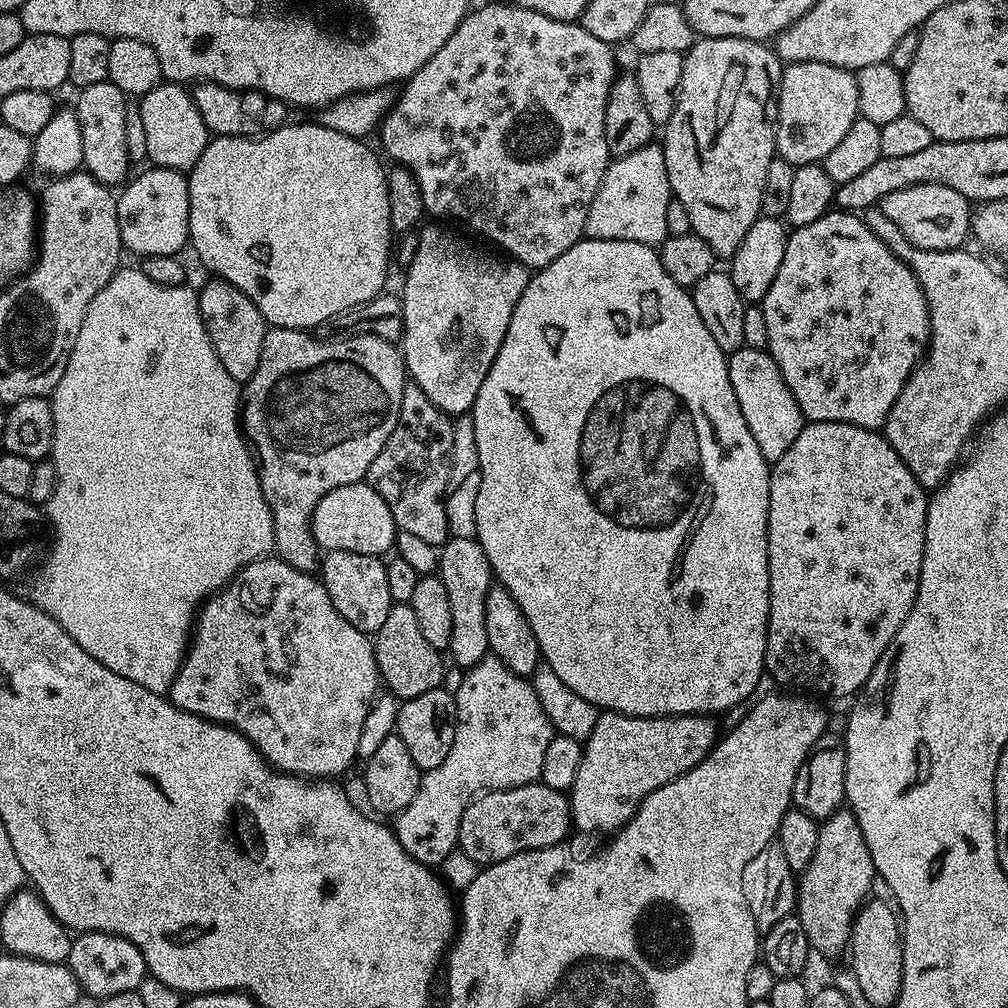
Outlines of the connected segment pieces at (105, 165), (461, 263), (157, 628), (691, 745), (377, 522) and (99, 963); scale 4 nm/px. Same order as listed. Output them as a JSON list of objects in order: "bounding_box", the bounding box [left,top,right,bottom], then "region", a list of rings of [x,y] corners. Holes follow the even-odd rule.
[{"bounding_box":[74,79,130,186],"region":[[[109,79],[79,89],[77,96],[80,97],[74,103],[74,111],[82,130],[83,167],[98,182],[109,186],[123,185],[130,167],[125,139],[125,117],[129,101],[124,92],[118,90],[118,86],[114,86]]]},{"bounding_box":[403,228,530,418],"region":[[[428,228],[419,233],[419,238],[418,254],[414,254],[414,262],[410,262],[403,273],[404,366],[411,383],[418,385],[422,394],[434,402],[434,406],[457,418],[472,411],[478,390],[482,390],[482,382],[486,382],[486,374],[490,374],[490,366],[494,358],[498,358],[506,330],[510,330],[510,318],[514,318],[514,306],[518,298],[522,298],[522,290],[526,290],[530,270],[526,265],[503,255],[491,256],[451,236],[444,228]]]},{"bounding_box":[30,266,276,694],"region":[[[124,266],[119,272],[112,275],[110,282],[106,282],[106,286],[102,286],[102,290],[98,290],[98,294],[94,294],[94,302],[90,302],[90,306],[86,306],[86,318],[82,318],[82,330],[78,330],[78,338],[74,338],[74,350],[70,350],[66,370],[50,397],[52,413],[54,414],[54,442],[52,443],[50,459],[54,470],[58,470],[58,486],[54,486],[54,498],[50,498],[50,502],[46,505],[46,519],[52,535],[50,547],[46,552],[48,561],[41,566],[40,573],[37,574],[36,581],[32,584],[32,596],[30,595],[31,603],[35,604],[37,608],[41,608],[46,614],[50,614],[50,618],[54,618],[54,622],[58,622],[58,626],[62,626],[62,630],[66,630],[66,634],[70,634],[70,638],[74,638],[74,642],[78,642],[78,646],[82,646],[82,650],[86,650],[86,654],[90,654],[90,658],[98,658],[98,662],[102,662],[102,666],[106,666],[106,670],[114,670],[114,674],[122,674],[122,678],[130,678],[130,682],[138,682],[138,686],[146,686],[146,690],[161,694],[167,693],[168,689],[172,687],[174,678],[180,669],[180,663],[184,661],[184,654],[188,650],[190,637],[194,631],[194,621],[204,601],[213,592],[218,592],[225,584],[229,584],[250,562],[265,559],[276,546],[272,511],[262,494],[262,486],[256,473],[256,462],[252,459],[252,449],[248,446],[240,422],[241,385],[237,384],[234,378],[230,378],[230,374],[226,374],[222,362],[218,362],[218,354],[210,342],[204,319],[200,313],[200,297],[197,289],[188,287],[184,284],[158,286],[158,282],[150,282],[150,278],[146,278],[146,274],[142,274],[139,267],[128,268],[128,266]]]},{"bounding_box":[570,711,718,834],"region":[[[601,711],[591,736],[583,741],[582,766],[570,790],[573,825],[584,832],[607,834],[623,828],[648,793],[708,757],[718,739],[712,720],[708,714],[624,716],[621,712]],[[599,784],[608,784],[608,788],[596,788]]]},{"bounding_box":[312,482,397,557],"region":[[[367,482],[347,484],[338,486],[338,490],[330,490],[330,494],[318,502],[312,515],[312,533],[324,552],[350,550],[350,554],[383,557],[384,552],[393,551],[397,531],[390,506],[382,502],[382,494],[378,494],[378,490],[374,490]]]},{"bounding_box":[67,932,148,1000],"region":[[[81,932],[70,943],[68,950],[67,964],[71,971],[79,980],[81,989],[85,995],[92,996],[91,999],[97,1000],[102,997],[110,997],[112,994],[133,992],[139,989],[139,986],[148,975],[145,966],[145,959],[142,952],[128,939],[118,935],[110,935],[105,932]]]}]

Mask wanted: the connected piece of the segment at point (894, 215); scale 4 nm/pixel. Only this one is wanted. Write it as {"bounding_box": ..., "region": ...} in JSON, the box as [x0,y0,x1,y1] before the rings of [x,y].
{"bounding_box":[878,184,973,250],"region":[[[915,184],[906,186],[906,190],[894,190],[886,194],[878,205],[882,214],[886,214],[914,242],[914,246],[922,246],[922,250],[954,250],[964,248],[970,240],[972,230],[973,205],[958,190],[950,190],[950,186],[937,184]]]}

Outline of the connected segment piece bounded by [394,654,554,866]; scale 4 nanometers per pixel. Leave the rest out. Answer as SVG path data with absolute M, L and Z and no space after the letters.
M494 655L485 656L482 662L467 669L462 678L462 686L458 686L454 695L454 746L450 746L450 754L446 754L446 762L442 762L442 766L434 766L421 775L414 802L410 802L406 810L395 813L394 816L394 831L406 854L429 866L443 865L444 859L451 852L457 851L462 814L471 800L486 792L517 788L539 781L542 757L546 755L546 746L550 746L554 735L550 718L546 718L546 710L542 710L542 702L538 702L538 694L534 694L531 683L525 677L514 674L514 670L507 668Z

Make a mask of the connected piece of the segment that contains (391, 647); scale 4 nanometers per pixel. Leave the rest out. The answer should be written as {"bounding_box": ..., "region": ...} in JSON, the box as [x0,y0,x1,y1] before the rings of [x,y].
{"bounding_box":[374,603,446,702],"region":[[[393,603],[390,614],[386,614],[386,622],[382,622],[374,634],[374,647],[383,687],[396,700],[403,702],[418,698],[418,694],[426,694],[426,690],[434,690],[443,685],[446,660],[440,657],[443,656],[441,649],[426,642],[411,603]]]}

